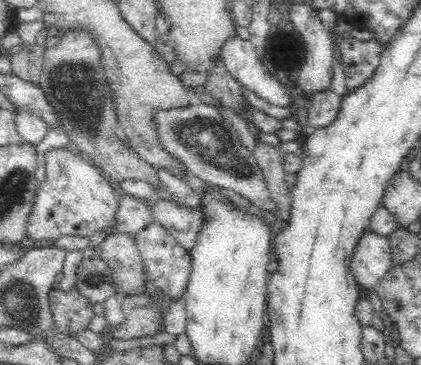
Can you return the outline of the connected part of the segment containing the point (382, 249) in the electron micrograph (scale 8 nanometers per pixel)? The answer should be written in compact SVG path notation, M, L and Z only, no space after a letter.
M370 230L362 234L351 260L351 273L362 290L376 288L384 275L394 266L387 237Z

